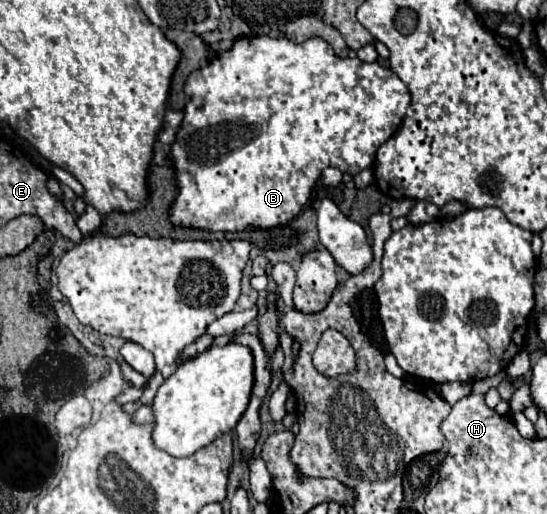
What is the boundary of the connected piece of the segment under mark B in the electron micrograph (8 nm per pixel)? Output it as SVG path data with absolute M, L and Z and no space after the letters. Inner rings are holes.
M269 36L237 38L229 50L225 50L221 56L211 60L205 68L193 70L183 90L185 90L185 96L189 96L189 102L185 106L183 122L175 134L175 140L169 152L173 170L175 170L175 180L177 180L177 196L167 208L167 218L173 226L199 228L207 232L239 232L249 226L265 230L265 228L275 228L275 226L291 222L295 216L299 216L299 212L309 202L311 190L327 166L335 166L341 172L349 172L351 176L369 168L375 160L377 148L397 132L411 102L411 94L407 86L389 68L383 68L377 62L367 64L367 62L361 62L359 58L337 58L331 46L321 38L311 38L303 44L295 44L287 38L269 38Z

